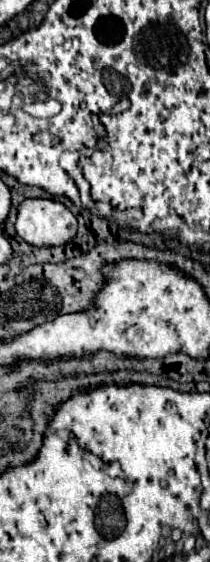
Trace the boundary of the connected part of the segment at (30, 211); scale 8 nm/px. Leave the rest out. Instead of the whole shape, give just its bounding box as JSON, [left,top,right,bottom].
[16,199,76,245]

